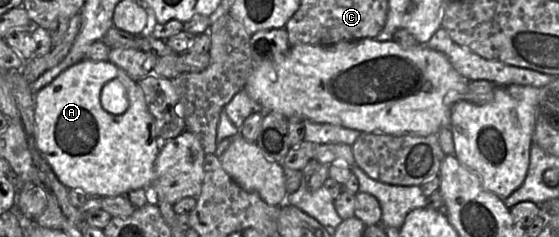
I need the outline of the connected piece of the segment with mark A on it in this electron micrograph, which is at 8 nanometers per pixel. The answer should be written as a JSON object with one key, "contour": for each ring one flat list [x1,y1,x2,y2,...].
{"contour":[[82,59,39,90,35,94,35,122,38,150,67,188,83,191,88,197,114,197,151,187,161,144,156,122,141,87,109,60]]}

